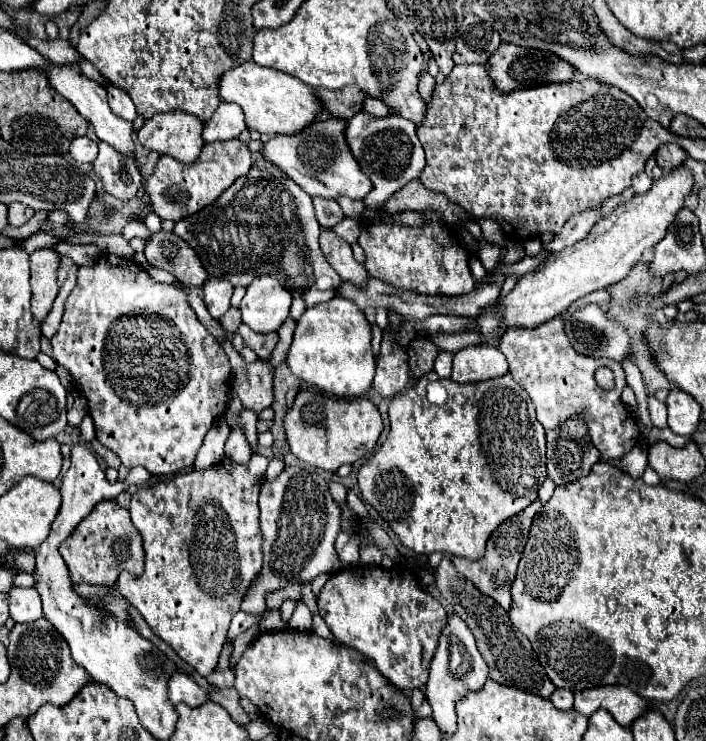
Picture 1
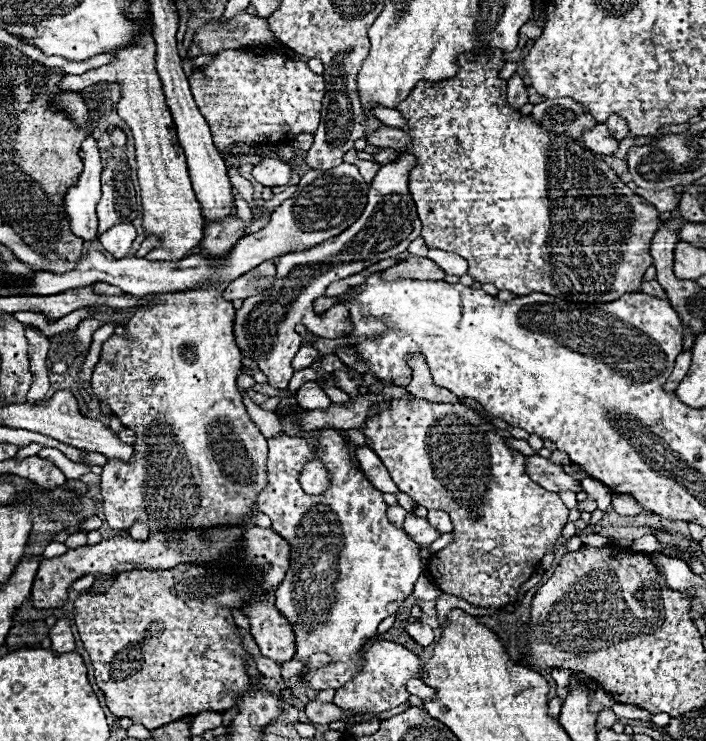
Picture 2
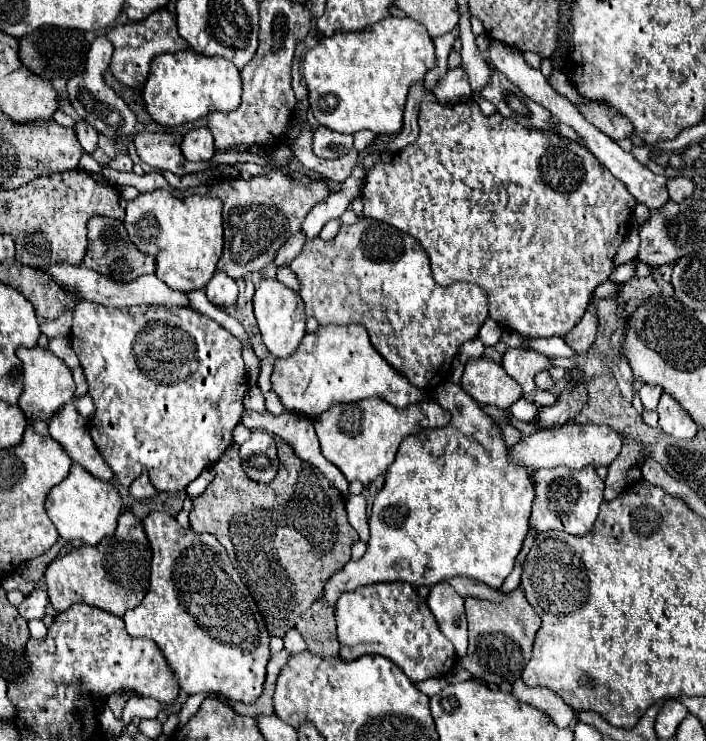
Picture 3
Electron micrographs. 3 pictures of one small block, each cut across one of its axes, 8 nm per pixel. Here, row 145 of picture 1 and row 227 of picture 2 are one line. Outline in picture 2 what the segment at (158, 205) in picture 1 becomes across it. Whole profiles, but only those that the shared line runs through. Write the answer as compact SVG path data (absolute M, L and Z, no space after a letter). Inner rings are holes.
M230 216L222 222L208 224L204 228L204 240L202 240L202 254L206 256L222 256L244 236L244 224L238 216Z

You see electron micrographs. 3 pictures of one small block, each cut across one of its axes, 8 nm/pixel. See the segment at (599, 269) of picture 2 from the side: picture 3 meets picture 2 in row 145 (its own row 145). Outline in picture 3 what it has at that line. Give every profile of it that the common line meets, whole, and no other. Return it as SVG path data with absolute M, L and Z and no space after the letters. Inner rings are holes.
M474 100L458 102L452 106L444 106L438 102L422 102L418 124L420 124L420 138L414 144L410 144L410 148L404 148L402 152L398 152L392 158L392 162L376 164L368 172L362 194L360 194L364 200L364 216L382 220L416 238L422 244L422 248L428 252L432 276L440 286L450 286L454 282L478 284L488 296L490 318L498 320L498 324L502 324L504 328L510 328L530 338L566 336L582 320L596 286L606 282L608 276L612 274L612 256L616 254L616 248L620 246L620 242L624 240L624 234L628 232L628 220L636 206L634 196L630 196L628 188L618 178L614 178L612 172L604 168L578 142L562 138L558 134L550 134L550 132L528 130L514 120L502 118L498 112L488 118L480 112L480 106Z

